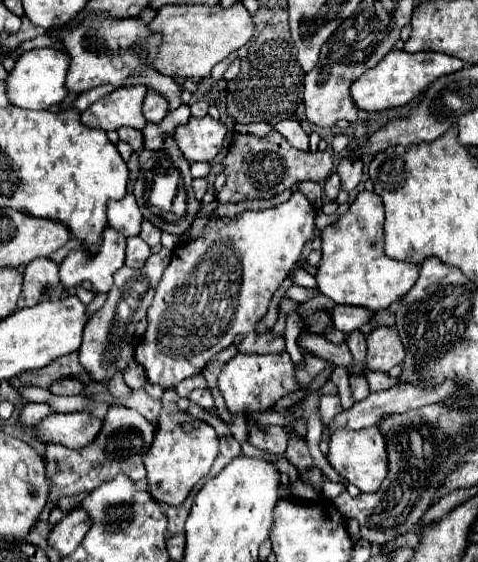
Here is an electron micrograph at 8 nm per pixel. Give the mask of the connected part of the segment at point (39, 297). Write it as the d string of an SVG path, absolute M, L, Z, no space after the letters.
M35 258L25 266L23 272L23 292L19 298L19 308L35 306L51 298L53 290L59 286L59 268L49 258Z

